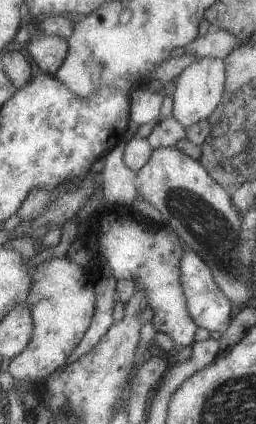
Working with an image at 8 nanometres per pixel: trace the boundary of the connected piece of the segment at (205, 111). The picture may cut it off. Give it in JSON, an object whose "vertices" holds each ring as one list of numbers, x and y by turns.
{"vertices":[[197,57,185,67,173,81,174,88,170,90,172,95,172,116,183,126,189,128,195,122,206,119,215,110,224,94,224,62,218,58]]}

